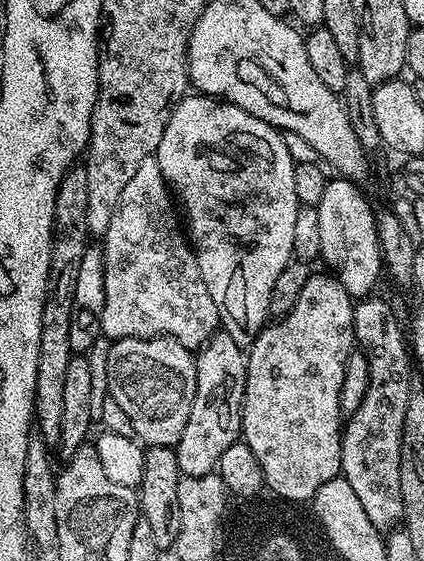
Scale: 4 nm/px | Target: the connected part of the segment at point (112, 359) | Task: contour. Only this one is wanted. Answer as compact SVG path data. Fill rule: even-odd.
M126 337L120 341L112 340L107 347L105 359L105 375L107 391L113 400L129 415L129 423L133 423L135 437L144 446L174 446L185 431L185 423L189 420L189 411L193 411L193 399L197 395L196 354L186 349L177 339L172 337Z

